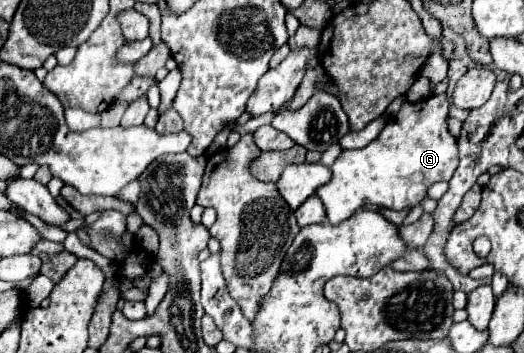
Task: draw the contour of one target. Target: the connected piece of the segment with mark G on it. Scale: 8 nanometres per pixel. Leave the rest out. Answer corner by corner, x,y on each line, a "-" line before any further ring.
446,93
432,95
418,103
406,101
370,145
342,151
332,165
330,183
316,189
316,195
326,207
328,221
338,225
368,203
392,211
410,209
412,213
406,215
405,226
418,221
424,213
422,199
426,199
428,187
438,181
448,181
458,167
456,139
448,133
448,105

